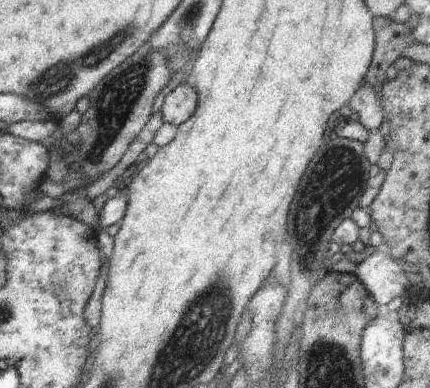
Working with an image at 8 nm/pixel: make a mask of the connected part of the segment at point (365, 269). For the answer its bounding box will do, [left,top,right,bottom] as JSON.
[353,248,413,306]

